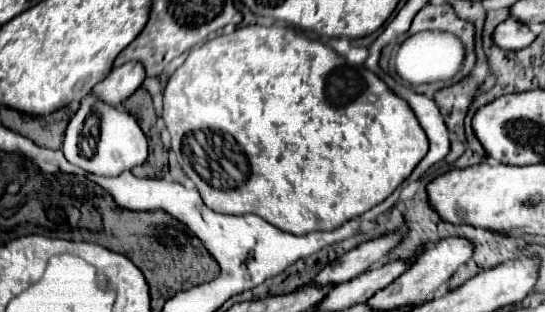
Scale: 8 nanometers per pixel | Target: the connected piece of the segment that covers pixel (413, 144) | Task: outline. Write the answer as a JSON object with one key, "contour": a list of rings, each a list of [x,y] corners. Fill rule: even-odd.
{"contour":[[[242,26],[236,28],[232,34],[224,34],[206,42],[196,50],[192,48],[186,62],[168,80],[168,86],[164,90],[162,116],[172,138],[172,152],[178,156],[182,170],[192,178],[204,204],[210,210],[220,214],[256,214],[272,226],[290,234],[334,230],[344,222],[368,212],[376,204],[384,202],[412,174],[412,170],[418,166],[428,150],[428,136],[420,126],[414,110],[410,110],[408,102],[396,96],[382,78],[378,78],[372,70],[364,66],[350,66],[336,50],[322,44],[320,40],[310,40],[304,34],[296,34],[294,30],[280,26]]]}

